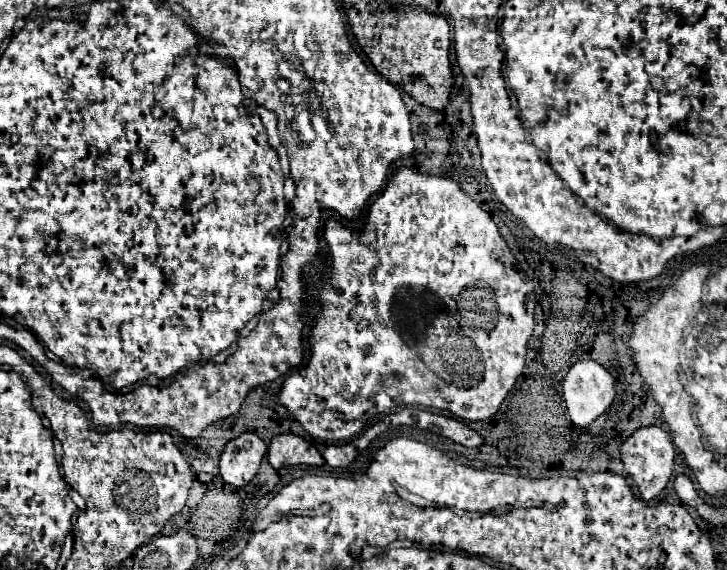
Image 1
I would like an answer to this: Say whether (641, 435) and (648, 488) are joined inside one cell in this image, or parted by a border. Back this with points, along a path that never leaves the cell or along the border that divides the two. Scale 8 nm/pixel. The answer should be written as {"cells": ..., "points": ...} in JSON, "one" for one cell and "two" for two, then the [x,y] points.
{"cells":"one","points":[[639,445],[662,479]]}

